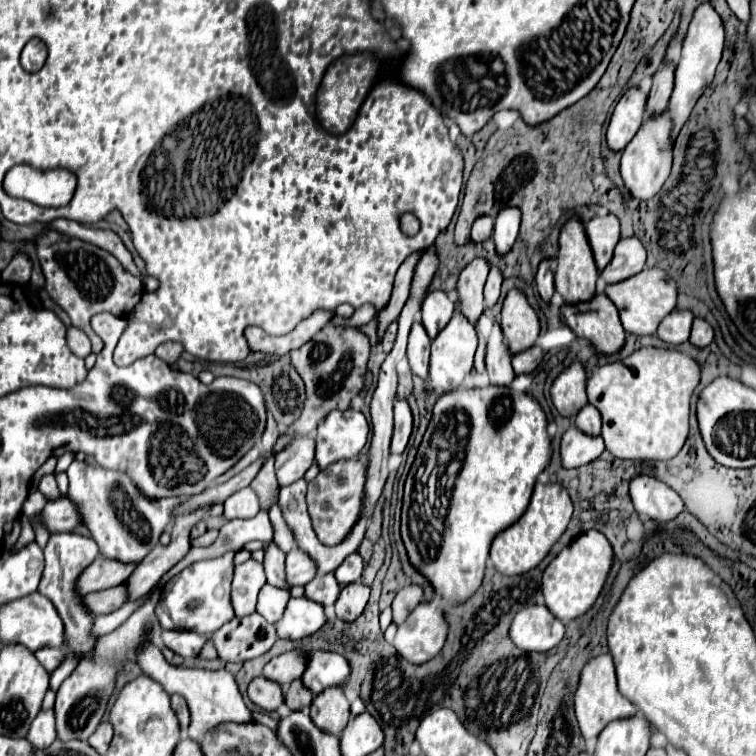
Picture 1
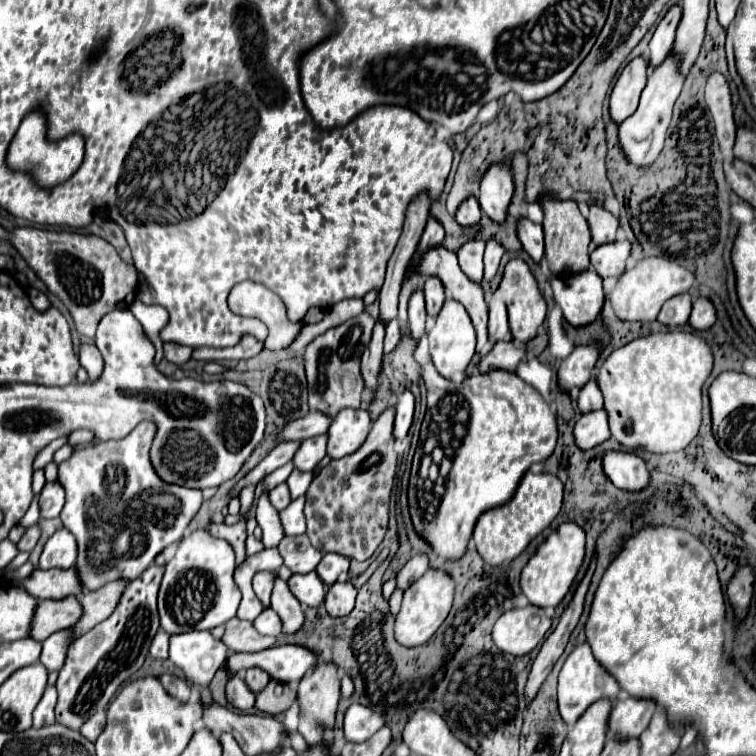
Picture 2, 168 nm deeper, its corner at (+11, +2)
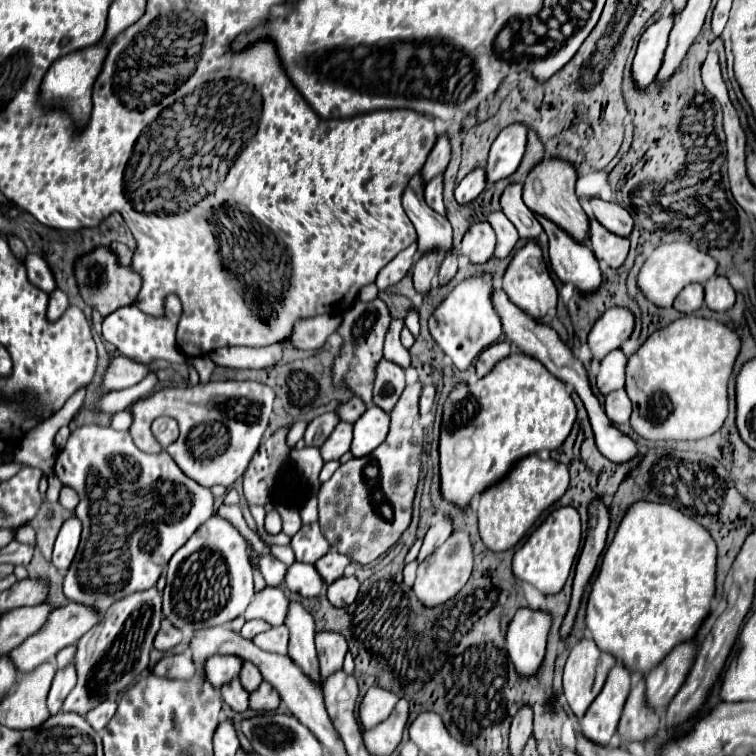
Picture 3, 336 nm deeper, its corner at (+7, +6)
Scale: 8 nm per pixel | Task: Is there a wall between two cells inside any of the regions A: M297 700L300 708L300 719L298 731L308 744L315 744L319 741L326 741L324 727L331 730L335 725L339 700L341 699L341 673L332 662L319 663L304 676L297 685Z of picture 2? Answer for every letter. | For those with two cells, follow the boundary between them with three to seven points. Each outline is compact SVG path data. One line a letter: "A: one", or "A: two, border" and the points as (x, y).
A: one

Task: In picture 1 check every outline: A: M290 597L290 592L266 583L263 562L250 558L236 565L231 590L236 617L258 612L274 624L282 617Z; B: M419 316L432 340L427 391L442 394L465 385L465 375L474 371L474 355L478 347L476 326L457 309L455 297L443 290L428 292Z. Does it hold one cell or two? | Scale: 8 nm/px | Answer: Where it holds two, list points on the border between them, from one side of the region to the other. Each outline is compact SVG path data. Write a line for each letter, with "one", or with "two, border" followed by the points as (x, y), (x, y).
A: two, border (265, 583), (258, 590), (255, 605), (257, 611)
B: two, border (456, 308), (446, 324), (431, 339)

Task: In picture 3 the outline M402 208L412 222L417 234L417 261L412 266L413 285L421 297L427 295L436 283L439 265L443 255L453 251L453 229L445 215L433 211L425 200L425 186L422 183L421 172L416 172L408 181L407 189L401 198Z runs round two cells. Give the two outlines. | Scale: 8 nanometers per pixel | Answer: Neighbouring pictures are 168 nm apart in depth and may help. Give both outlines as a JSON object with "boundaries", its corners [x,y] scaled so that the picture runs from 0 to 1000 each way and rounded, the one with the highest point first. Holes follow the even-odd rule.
{"boundaries":[[[[550,228],[540,239],[538,250],[534,250],[534,257],[530,262],[532,275],[545,294],[548,304],[552,310],[552,341],[565,336],[569,331],[579,331],[583,337],[599,332],[599,303],[595,299],[593,288],[589,284],[573,279],[562,265],[562,246],[558,242],[557,228]]],[[[569,331],[548,347],[544,356],[548,370],[546,377],[550,385],[557,389],[557,393],[565,390],[577,374],[585,340],[579,331]]]]}

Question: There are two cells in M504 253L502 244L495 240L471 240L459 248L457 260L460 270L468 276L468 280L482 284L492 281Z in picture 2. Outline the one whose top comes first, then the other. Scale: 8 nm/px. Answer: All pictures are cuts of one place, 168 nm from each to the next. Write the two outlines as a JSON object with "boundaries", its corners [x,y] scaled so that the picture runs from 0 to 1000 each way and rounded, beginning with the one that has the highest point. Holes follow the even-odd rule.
{"boundaries":[[[[635,317],[618,319],[604,333],[608,357],[619,365],[624,374],[639,374],[639,337],[642,320]]],[[[655,317],[642,320],[642,333],[639,337],[639,373],[651,372],[659,358],[660,348],[668,331],[664,323]]]]}

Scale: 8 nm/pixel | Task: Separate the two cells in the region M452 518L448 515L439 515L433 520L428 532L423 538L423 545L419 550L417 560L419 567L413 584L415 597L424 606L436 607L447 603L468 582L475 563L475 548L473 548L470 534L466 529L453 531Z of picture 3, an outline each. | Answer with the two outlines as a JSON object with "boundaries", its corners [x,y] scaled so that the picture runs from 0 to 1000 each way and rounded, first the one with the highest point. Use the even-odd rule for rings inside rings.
{"boundaries":[[[[593,681],[577,683],[573,693],[567,697],[566,704],[560,712],[561,718],[554,728],[556,731],[552,738],[554,743],[565,739],[566,734],[573,731],[578,722],[585,721],[595,710],[595,706],[599,705],[598,692],[598,685]]],[[[603,700],[595,710],[578,722],[565,739],[554,743],[552,763],[546,772],[549,790],[561,802],[577,803],[591,798],[619,770],[628,745],[628,725],[626,725],[622,706],[616,700]]]]}

